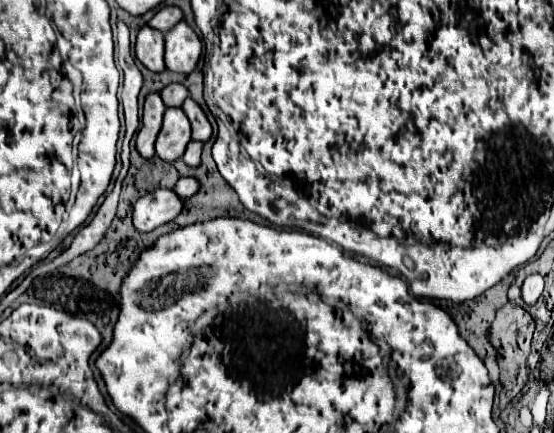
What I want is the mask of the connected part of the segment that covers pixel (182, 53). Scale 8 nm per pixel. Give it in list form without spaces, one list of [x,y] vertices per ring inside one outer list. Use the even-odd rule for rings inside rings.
[[[185,19],[165,33],[165,67],[169,71],[191,73],[197,67],[201,53],[203,43]]]

